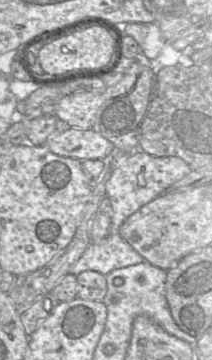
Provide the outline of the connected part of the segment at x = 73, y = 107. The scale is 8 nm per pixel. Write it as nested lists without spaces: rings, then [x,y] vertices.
[[[74,92],[59,98],[54,115],[72,128],[91,129],[102,104],[102,93]]]

